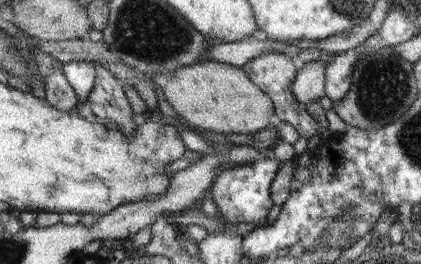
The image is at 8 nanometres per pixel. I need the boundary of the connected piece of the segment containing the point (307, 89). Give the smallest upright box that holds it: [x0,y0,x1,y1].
[293,57,325,106]

